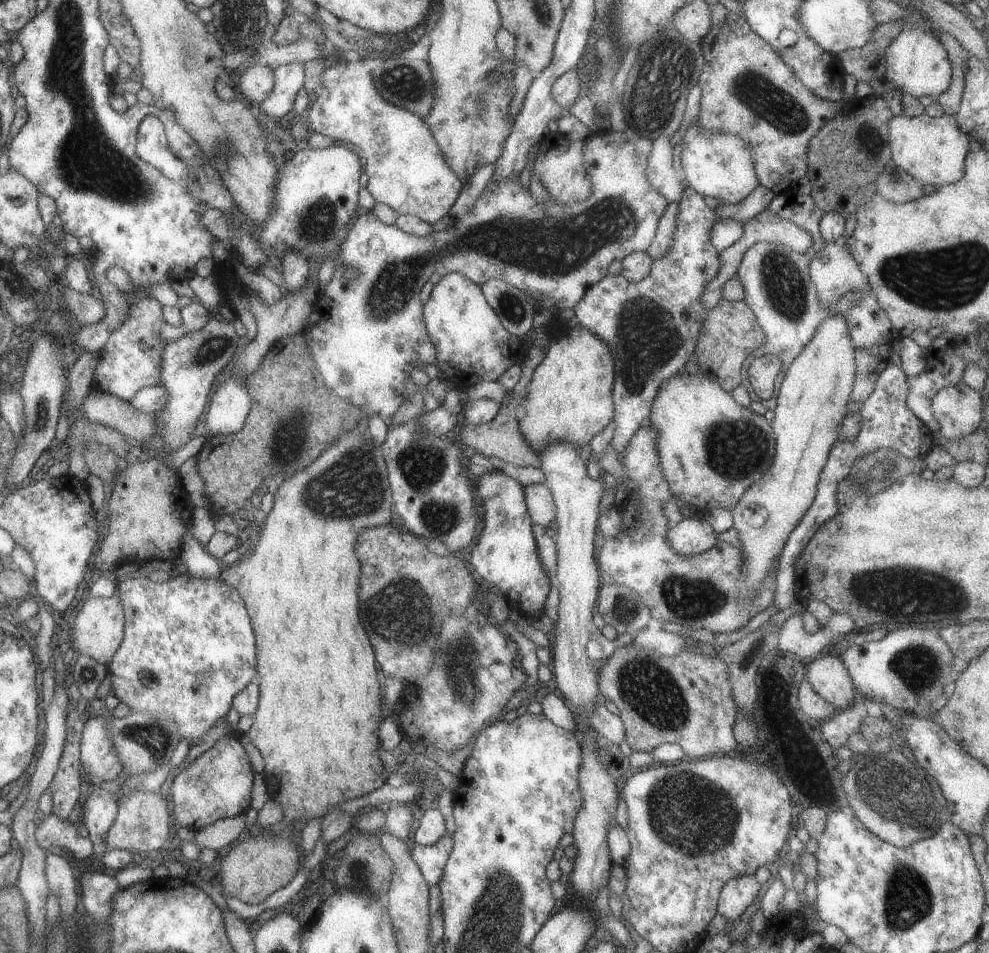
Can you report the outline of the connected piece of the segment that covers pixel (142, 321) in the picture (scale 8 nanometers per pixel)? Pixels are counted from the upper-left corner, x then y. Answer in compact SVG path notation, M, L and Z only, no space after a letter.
M144 291L134 293L132 301L127 320L111 332L99 351L99 362L92 378L93 387L124 401L131 400L141 388L161 384L161 352L165 348L165 340L159 336L159 328L165 324L161 304Z

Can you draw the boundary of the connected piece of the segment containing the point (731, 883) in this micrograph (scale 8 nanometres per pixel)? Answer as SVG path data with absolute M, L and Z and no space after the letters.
M753 876L729 878L719 891L716 912L728 922L738 918L746 908L751 906L760 884Z

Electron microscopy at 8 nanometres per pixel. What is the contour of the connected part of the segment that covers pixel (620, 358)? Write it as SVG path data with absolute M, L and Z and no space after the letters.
M684 187L682 197L677 203L677 216L675 216L675 232L673 233L673 246L671 252L659 260L651 261L649 274L639 282L627 282L621 274L608 273L599 282L586 289L583 298L573 306L573 314L581 328L586 328L603 340L612 352L615 376L612 384L613 402L613 436L608 447L623 452L642 424L648 421L653 400L659 384L669 380L671 376L680 373L679 369L692 358L695 344L704 320L705 308L701 304L701 292L709 280L717 274L720 262L718 250L711 244L710 230L717 216L707 207L703 197L690 187Z

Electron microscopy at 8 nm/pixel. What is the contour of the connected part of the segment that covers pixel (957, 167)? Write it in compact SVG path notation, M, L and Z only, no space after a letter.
M924 112L908 117L902 114L891 116L888 122L888 139L891 163L899 170L907 172L911 178L934 187L957 182L963 178L964 158L968 153L971 139L959 130L954 115L927 116Z

